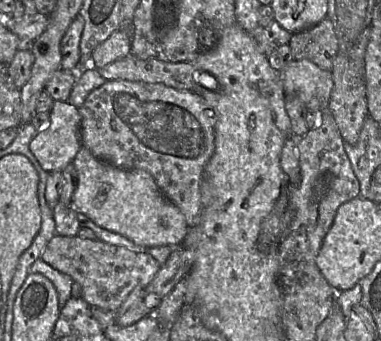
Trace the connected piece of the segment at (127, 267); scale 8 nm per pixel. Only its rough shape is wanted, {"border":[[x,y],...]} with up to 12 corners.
{"border":[[55,235],[41,259],[91,307],[115,312],[159,263],[146,252]]}

